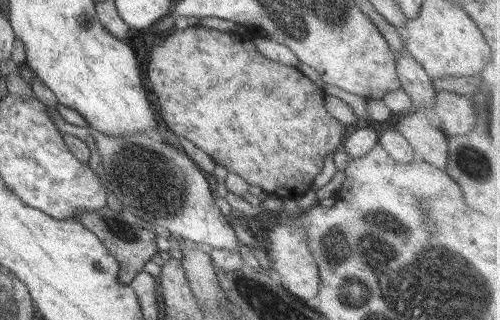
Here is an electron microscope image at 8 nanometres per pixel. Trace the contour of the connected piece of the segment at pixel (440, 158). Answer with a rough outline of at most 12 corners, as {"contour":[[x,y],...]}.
{"contour":[[409,111],[395,129],[418,158],[445,170],[449,136],[424,112]]}

